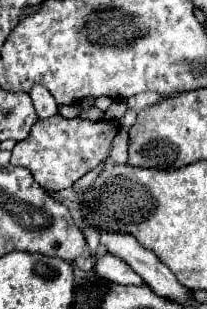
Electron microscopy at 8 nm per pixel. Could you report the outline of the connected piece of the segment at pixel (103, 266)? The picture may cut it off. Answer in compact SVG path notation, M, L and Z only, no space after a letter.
M105 254L101 258L97 258L95 262L95 272L115 284L123 284L123 286L129 286L129 284L143 284L143 278L133 272L121 258L113 256L113 254Z

